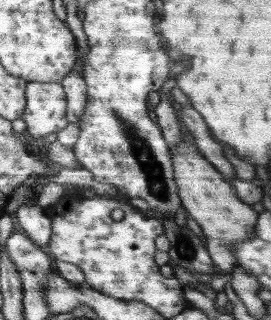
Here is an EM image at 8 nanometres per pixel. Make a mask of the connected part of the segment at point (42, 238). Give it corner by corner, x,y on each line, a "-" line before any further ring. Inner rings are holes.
33,202
26,205
22,204
16,212
17,220
19,220
26,236
37,247
47,249
52,236
52,226
46,208

